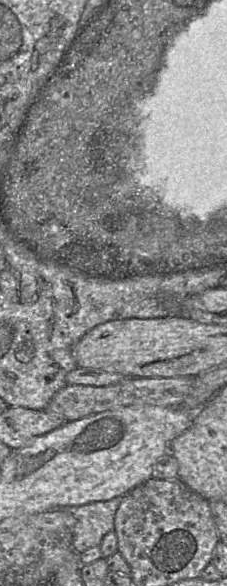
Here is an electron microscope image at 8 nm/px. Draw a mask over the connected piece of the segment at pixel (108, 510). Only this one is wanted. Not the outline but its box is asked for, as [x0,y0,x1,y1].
[59,497,122,554]

